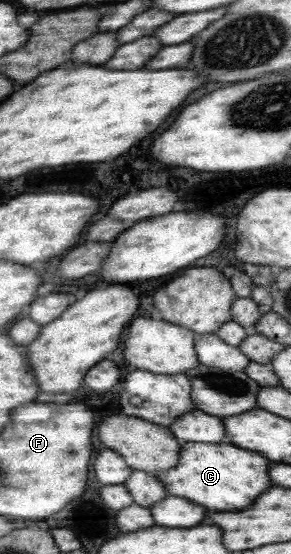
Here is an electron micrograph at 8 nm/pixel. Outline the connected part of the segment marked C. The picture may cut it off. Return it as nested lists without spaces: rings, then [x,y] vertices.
[[[184,442],[178,468],[158,473],[158,480],[164,484],[170,496],[186,498],[194,504],[200,504],[208,510],[234,512],[248,508],[264,490],[272,486],[268,478],[268,466],[271,460],[259,452],[250,452],[232,444],[194,444]]]

